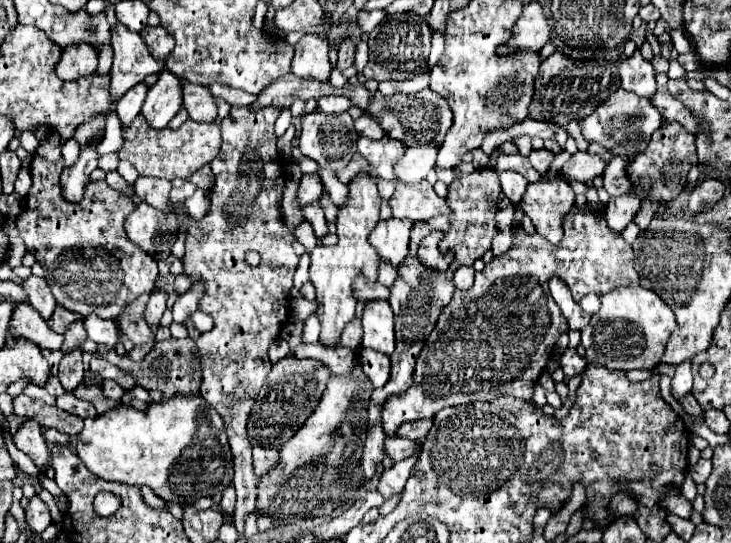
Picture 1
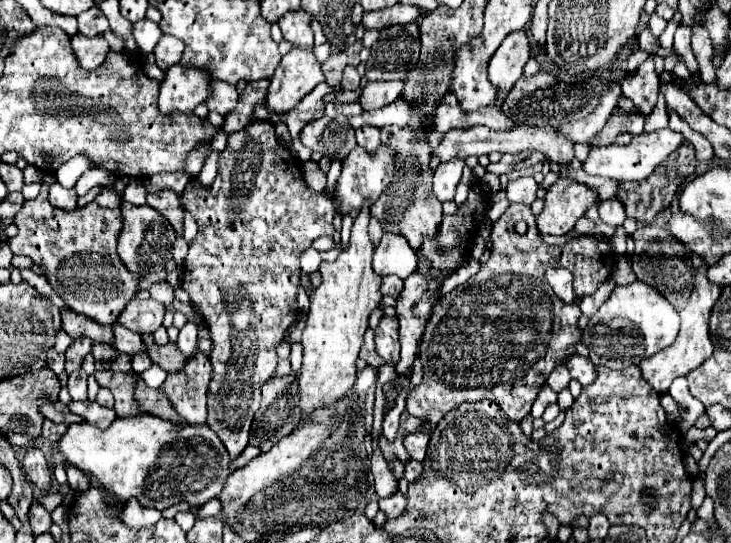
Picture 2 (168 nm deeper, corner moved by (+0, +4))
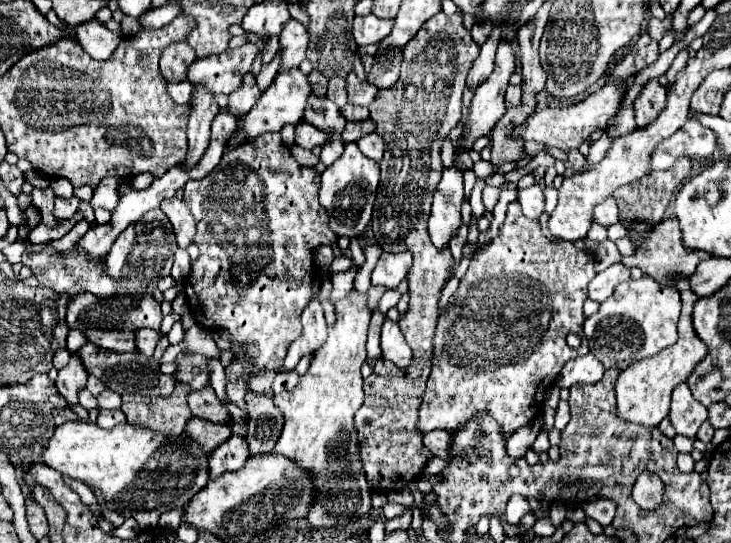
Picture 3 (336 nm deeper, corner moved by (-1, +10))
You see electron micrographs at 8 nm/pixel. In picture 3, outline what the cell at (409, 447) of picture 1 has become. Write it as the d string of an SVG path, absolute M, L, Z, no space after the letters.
M432 430L426 436L422 436L422 442L432 452L432 456L436 456L436 458L446 458L448 448L452 444L450 432L446 432L446 430Z

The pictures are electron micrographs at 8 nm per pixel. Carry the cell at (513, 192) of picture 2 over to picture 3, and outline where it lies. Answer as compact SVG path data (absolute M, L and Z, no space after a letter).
M530 186L530 188L522 188L518 190L518 204L522 206L522 212L526 218L538 220L540 214L544 212L544 194L540 186Z

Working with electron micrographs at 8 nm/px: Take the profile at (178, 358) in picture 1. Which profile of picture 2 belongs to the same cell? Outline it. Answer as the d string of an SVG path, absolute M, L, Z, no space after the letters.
M197 352L185 368L177 374L169 374L161 390L173 402L173 408L189 424L207 422L207 386L211 382L211 364L203 352Z

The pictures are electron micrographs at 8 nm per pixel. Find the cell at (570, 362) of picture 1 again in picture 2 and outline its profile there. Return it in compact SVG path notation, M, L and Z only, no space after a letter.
M579 354L571 356L571 358L565 362L565 366L567 366L567 370L571 372L571 378L577 380L579 384L585 384L585 386L591 384L591 382L595 380L595 376L597 376L597 370L595 370L593 362L591 362L589 358L579 356Z

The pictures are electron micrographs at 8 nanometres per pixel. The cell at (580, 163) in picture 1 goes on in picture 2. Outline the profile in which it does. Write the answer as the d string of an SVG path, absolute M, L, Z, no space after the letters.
M669 128L665 130L655 130L655 132L645 132L639 136L633 136L633 140L627 146L601 146L601 148L591 148L589 158L583 164L583 170L587 174L593 176L605 176L605 178L613 178L617 182L625 182L625 180L645 180L653 174L653 170L657 166L661 166L665 162L665 158L669 158L669 154L673 150L677 150L677 146L681 146L685 142L683 134L673 132Z

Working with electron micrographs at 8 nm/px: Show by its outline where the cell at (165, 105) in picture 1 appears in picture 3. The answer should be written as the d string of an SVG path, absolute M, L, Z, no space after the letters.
M254 44L226 50L202 60L194 60L188 68L188 82L194 88L204 88L210 94L230 94L242 82L242 76L250 72L250 66L258 54Z

